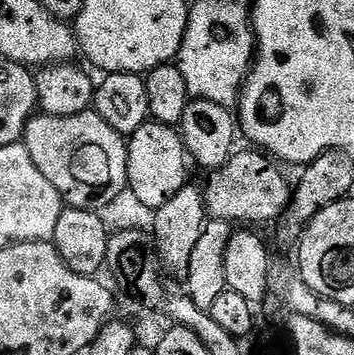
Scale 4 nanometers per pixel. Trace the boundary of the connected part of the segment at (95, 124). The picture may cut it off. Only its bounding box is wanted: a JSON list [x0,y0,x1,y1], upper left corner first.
[21,109,127,212]

